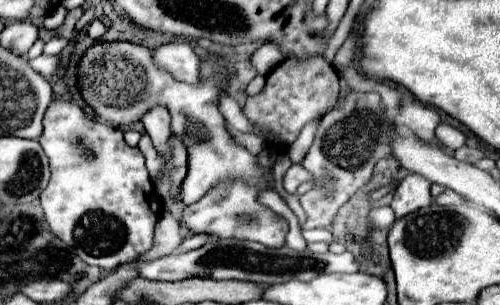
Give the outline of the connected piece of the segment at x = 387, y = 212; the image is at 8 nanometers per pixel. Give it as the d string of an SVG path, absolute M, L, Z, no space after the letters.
M384 206L384 208L374 208L370 212L370 226L372 228L390 228L394 224L396 216L394 216L394 210L390 206Z

